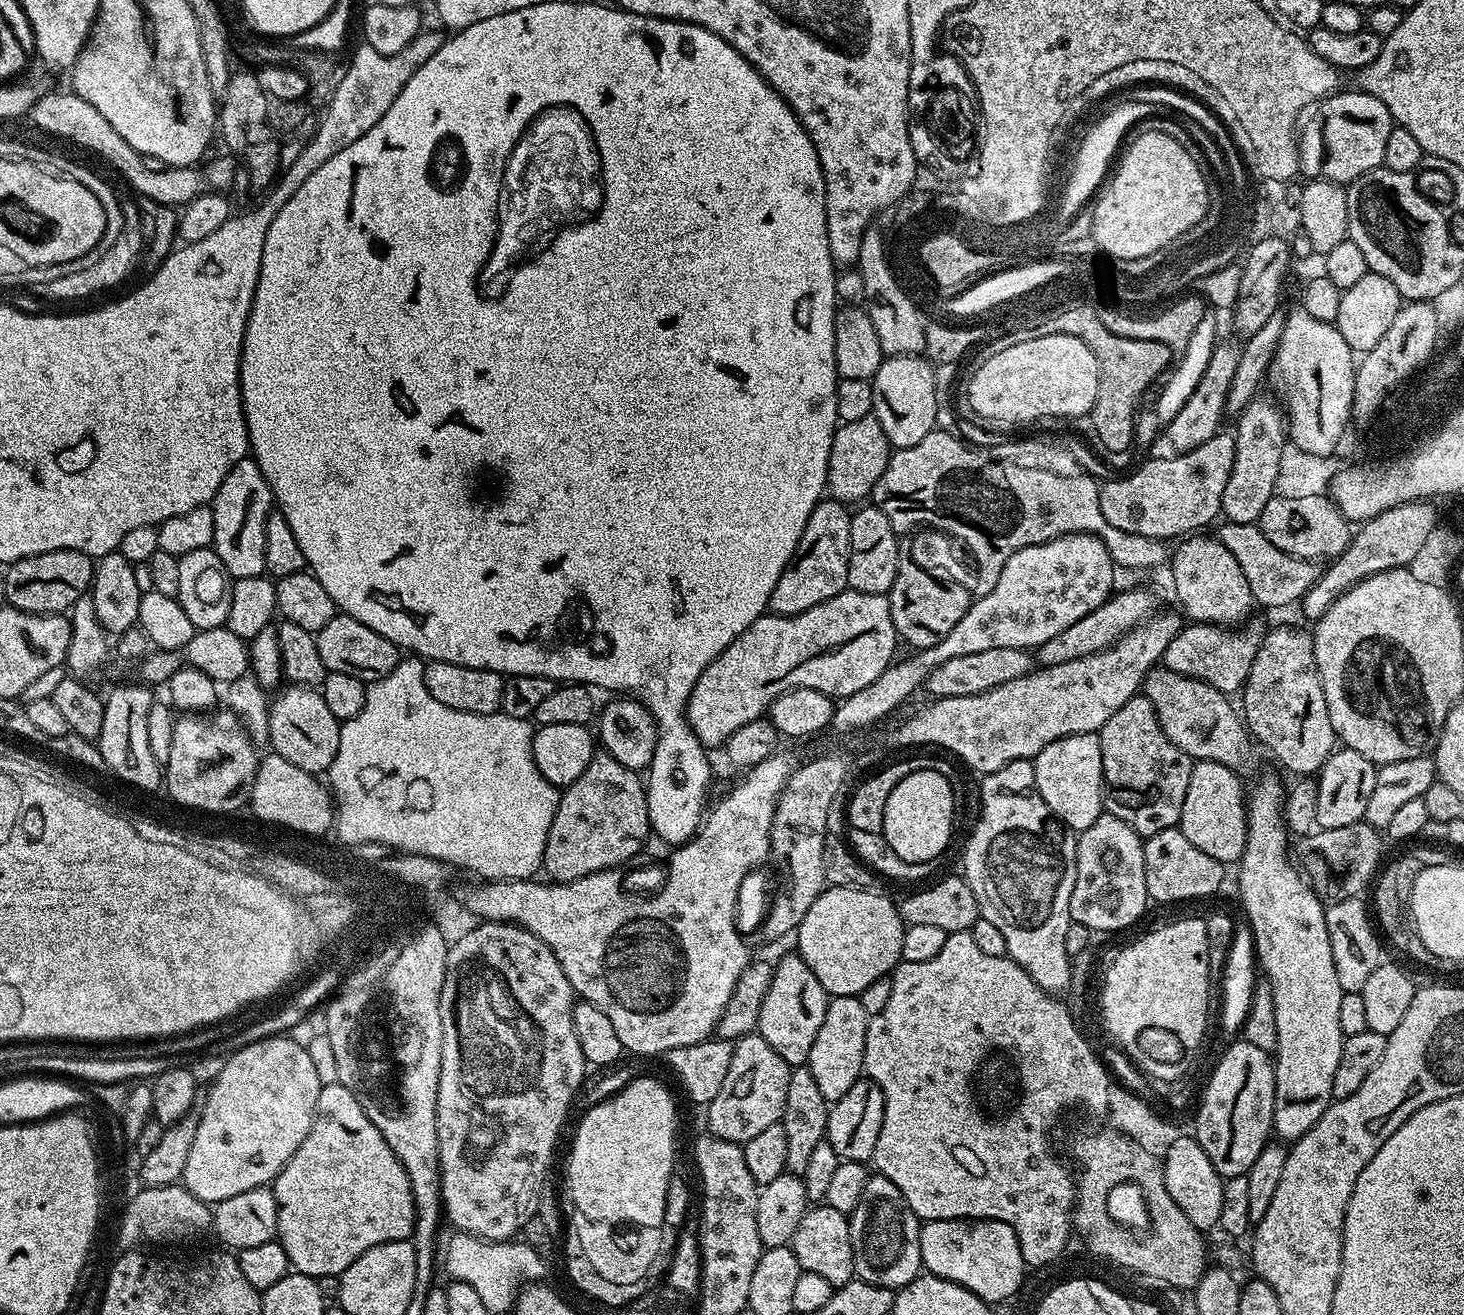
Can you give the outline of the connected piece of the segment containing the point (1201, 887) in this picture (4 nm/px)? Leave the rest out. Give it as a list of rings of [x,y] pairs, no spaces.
[[[1179,827],[1167,828],[1144,840],[1146,890],[1149,901],[1172,904],[1175,900],[1200,900],[1212,896],[1224,880],[1225,865],[1219,864],[1210,854],[1198,850],[1186,839]]]

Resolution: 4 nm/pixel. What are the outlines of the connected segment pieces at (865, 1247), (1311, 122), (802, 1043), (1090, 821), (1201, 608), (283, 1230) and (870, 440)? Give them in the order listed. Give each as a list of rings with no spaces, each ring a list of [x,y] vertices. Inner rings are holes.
[[[879,1174],[869,1175],[866,1186],[862,1190],[862,1198],[858,1198],[858,1206],[848,1216],[850,1226],[850,1242],[852,1243],[852,1270],[857,1280],[865,1280],[879,1288],[899,1290],[921,1275],[920,1263],[920,1229],[921,1221],[910,1210],[906,1198],[902,1198],[902,1190],[890,1182],[890,1178]]]
[[[1344,91],[1325,96],[1315,105],[1313,116],[1308,121],[1305,119],[1299,129],[1298,147],[1300,172],[1306,174],[1305,177],[1347,186],[1362,174],[1383,165],[1386,142],[1390,139],[1394,121],[1390,110],[1386,110],[1386,102],[1374,94]]]
[[[791,955],[775,961],[770,990],[762,1002],[762,1014],[756,1026],[758,1035],[770,1042],[789,1066],[804,1066],[808,1062],[810,1046],[814,1046],[814,1038],[818,1035],[818,1026],[822,1026],[822,1018],[826,1018],[830,997],[802,957]]]
[[[1083,732],[1050,742],[1050,746],[1046,746],[1034,757],[1034,763],[1036,791],[1042,794],[1052,815],[1076,834],[1094,826],[1105,807],[1103,795],[1106,791],[1099,735],[1095,732]]]
[[[1192,534],[1181,539],[1177,543],[1180,545],[1174,548],[1170,556],[1172,584],[1180,599],[1179,607],[1192,622],[1221,626],[1243,625],[1249,619],[1248,611],[1254,608],[1246,574],[1242,574],[1242,566],[1238,566],[1234,554],[1230,554],[1228,547],[1219,538],[1215,535],[1200,535],[1204,534]]]
[[[338,1082],[321,1087],[310,1134],[276,1176],[274,1191],[278,1202],[277,1237],[286,1250],[289,1265],[304,1276],[339,1278],[370,1246],[407,1240],[416,1224],[416,1203],[402,1162],[382,1138],[378,1126],[366,1118],[358,1098]]]
[[[876,416],[858,418],[858,422],[841,423],[830,446],[827,495],[831,499],[839,500],[845,506],[867,501],[878,478],[882,478],[882,470],[886,470],[886,462],[893,451],[886,434],[882,434],[882,426],[878,426]],[[855,500],[860,501],[855,502]]]

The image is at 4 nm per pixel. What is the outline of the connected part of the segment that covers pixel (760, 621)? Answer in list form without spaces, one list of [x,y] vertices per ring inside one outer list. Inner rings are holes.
[[[845,590],[793,616],[759,616],[702,670],[688,699],[688,725],[706,746],[722,746],[738,726],[761,719],[783,692],[809,688],[843,698],[870,686],[893,663],[896,644],[887,595]]]

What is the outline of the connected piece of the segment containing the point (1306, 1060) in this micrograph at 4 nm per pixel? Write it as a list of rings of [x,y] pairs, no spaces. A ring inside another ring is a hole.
[[[1264,776],[1260,781],[1257,782],[1256,785],[1253,786],[1253,788],[1250,788],[1250,791],[1246,796],[1246,807],[1248,809],[1248,837],[1246,838],[1246,850],[1242,854],[1242,858],[1238,861],[1238,869],[1240,868],[1240,900],[1242,903],[1244,903],[1244,912],[1246,914],[1244,916],[1246,917],[1247,924],[1252,930],[1252,938],[1255,944],[1255,959],[1258,961],[1259,967],[1261,969],[1262,967],[1264,967],[1265,973],[1263,972],[1263,975],[1266,977],[1268,985],[1270,986],[1270,990],[1272,991],[1272,1005],[1274,1006],[1274,1022],[1276,1023],[1276,1050],[1274,1053],[1274,1067],[1276,1070],[1276,1097],[1274,1098],[1274,1114],[1272,1115],[1272,1127],[1274,1129],[1275,1135],[1278,1134],[1281,1136],[1277,1136],[1281,1141],[1294,1142],[1298,1138],[1302,1138],[1302,1134],[1306,1134],[1306,1130],[1310,1130],[1310,1126],[1314,1126],[1314,1122],[1318,1122],[1318,1118],[1322,1118],[1322,1114],[1328,1108],[1329,1103],[1332,1100],[1332,1079],[1334,1078],[1334,1069],[1338,1066],[1338,1058],[1342,1058],[1342,1042],[1344,1041],[1345,1037],[1342,1034],[1342,1030],[1338,1026],[1338,1002],[1342,1002],[1342,998],[1344,997],[1345,992],[1338,986],[1338,970],[1334,970],[1334,954],[1330,950],[1330,934],[1326,930],[1326,922],[1324,921],[1325,905],[1323,903],[1320,904],[1321,897],[1318,895],[1318,892],[1318,897],[1316,897],[1316,892],[1314,889],[1312,889],[1315,887],[1313,887],[1313,885],[1309,883],[1307,879],[1305,879],[1305,877],[1302,875],[1301,869],[1297,867],[1297,865],[1290,859],[1290,833],[1288,830],[1288,825],[1284,819],[1286,814],[1284,811],[1285,795],[1285,785],[1280,785],[1280,780],[1276,776]]]

